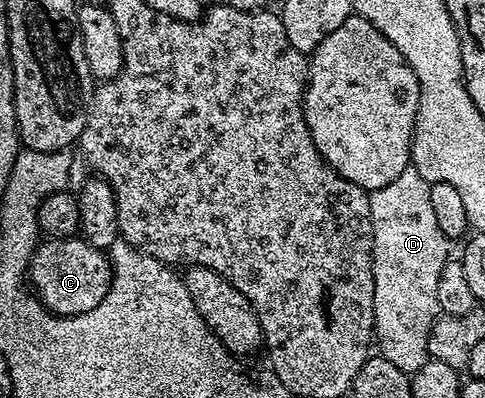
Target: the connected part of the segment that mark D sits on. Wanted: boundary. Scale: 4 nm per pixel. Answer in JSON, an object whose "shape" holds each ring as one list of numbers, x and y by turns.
{"shape":[[407,167,403,170,403,174,399,174,399,178,395,178,395,182,387,182,387,186,382,188,374,188,369,192,369,201,371,202,371,218,373,219,373,277,375,278,375,336,379,341,379,352,387,358,387,362,395,362,395,366,399,366,399,370,407,373,414,373,420,370,424,364,431,358,427,350,427,338,431,334,431,326,433,321,439,315,437,306,437,291,439,290,439,274,443,270,445,261,450,259,451,248,450,241,445,239,443,230,439,230,439,222,435,222,435,210,431,206,431,190,429,189,429,181,423,178,423,174,419,174,419,170,413,167]]}

